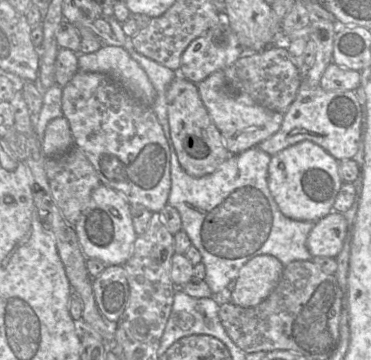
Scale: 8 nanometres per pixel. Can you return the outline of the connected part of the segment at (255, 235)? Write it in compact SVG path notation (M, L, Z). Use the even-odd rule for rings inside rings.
M114 16L103 19L110 24L114 35L99 42L102 45L123 47L144 69L156 91L151 108L163 128L170 150L171 187L168 204L178 210L182 230L202 255L202 263L206 267L204 280L212 293L220 293L231 281L236 281L243 265L259 255L272 255L284 266L293 261L312 261L313 256L308 251L306 241L315 222L293 220L279 210L268 188L271 155L255 146L240 154L229 153L227 160L211 174L198 178L188 175L178 161L167 115L167 89L179 71L171 70L136 52L131 43L132 37L126 36L122 24Z

